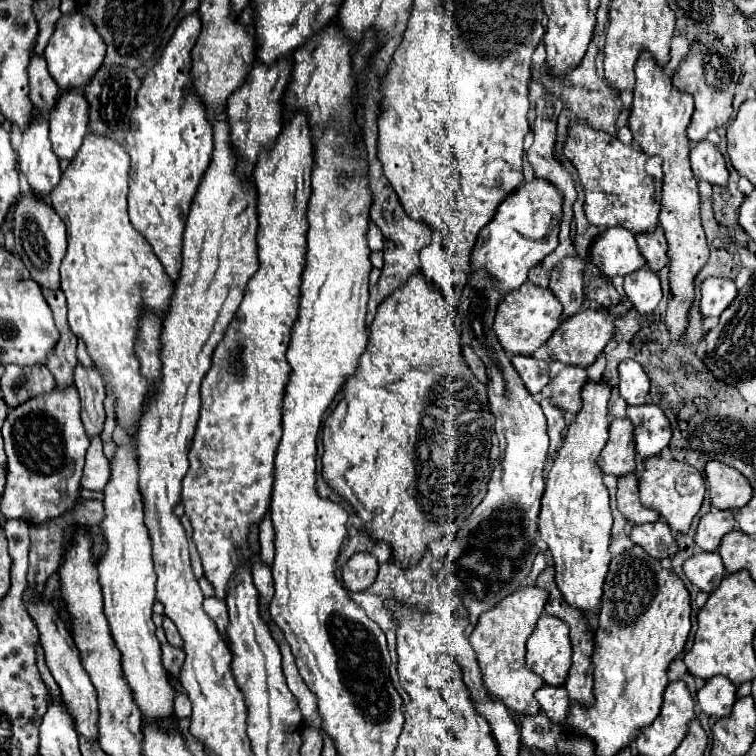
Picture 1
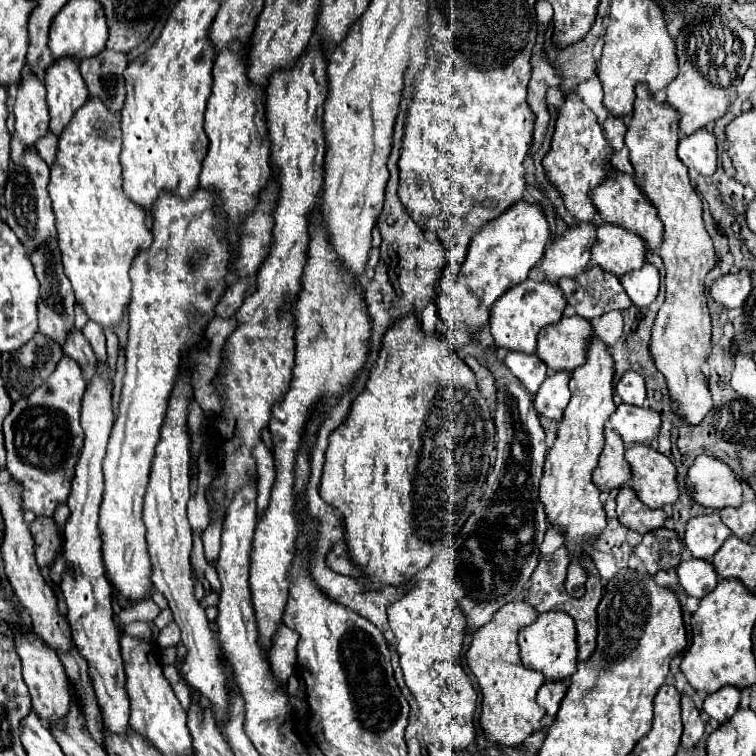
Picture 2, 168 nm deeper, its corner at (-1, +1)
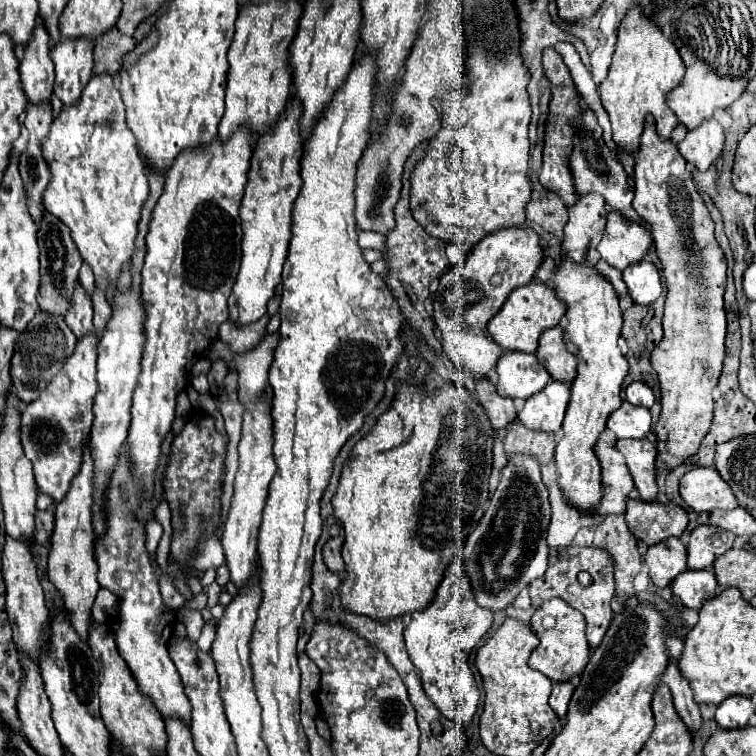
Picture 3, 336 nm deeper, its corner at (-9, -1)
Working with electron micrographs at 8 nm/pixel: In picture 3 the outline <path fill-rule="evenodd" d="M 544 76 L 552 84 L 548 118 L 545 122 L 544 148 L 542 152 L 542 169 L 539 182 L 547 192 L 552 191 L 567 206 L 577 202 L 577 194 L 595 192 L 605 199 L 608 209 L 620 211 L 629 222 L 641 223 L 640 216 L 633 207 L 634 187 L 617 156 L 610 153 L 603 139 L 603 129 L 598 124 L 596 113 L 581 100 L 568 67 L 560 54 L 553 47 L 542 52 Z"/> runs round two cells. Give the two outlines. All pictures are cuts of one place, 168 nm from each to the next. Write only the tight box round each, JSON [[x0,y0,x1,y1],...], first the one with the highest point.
[[539,47,581,206],[569,100,641,223]]

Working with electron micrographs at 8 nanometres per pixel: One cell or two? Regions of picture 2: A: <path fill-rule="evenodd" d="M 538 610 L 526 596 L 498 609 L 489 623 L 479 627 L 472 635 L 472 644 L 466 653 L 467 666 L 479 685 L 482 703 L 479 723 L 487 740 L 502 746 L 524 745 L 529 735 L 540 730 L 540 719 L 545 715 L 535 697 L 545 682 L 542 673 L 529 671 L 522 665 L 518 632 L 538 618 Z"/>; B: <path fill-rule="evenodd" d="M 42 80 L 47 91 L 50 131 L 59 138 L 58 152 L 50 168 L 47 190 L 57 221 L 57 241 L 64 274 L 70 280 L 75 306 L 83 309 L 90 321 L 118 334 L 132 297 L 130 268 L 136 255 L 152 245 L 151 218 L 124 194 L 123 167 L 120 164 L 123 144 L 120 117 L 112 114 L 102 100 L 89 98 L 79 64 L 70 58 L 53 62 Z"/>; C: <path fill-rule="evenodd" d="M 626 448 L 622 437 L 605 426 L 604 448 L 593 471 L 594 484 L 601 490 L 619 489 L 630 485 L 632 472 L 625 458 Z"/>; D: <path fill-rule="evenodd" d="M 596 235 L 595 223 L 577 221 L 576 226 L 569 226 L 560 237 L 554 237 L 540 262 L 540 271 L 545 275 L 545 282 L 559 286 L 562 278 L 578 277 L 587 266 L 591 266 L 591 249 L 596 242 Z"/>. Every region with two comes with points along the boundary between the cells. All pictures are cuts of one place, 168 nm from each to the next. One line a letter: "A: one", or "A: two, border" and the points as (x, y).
A: one
B: two, border (89, 98), (73, 115), (59, 134), (59, 137)
C: one
D: one

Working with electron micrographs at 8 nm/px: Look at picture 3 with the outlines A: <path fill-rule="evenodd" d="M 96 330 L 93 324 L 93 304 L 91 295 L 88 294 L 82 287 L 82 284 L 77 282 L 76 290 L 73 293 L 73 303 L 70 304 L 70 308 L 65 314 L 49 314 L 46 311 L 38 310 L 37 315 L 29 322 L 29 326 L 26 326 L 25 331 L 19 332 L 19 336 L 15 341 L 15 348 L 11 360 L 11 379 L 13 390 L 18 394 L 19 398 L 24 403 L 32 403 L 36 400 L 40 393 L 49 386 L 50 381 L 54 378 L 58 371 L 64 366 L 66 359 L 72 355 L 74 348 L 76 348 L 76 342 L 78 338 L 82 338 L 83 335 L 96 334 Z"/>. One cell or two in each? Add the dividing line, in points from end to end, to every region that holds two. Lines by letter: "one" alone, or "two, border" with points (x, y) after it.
A: two, border (65, 314), (64, 320), (77, 338)

